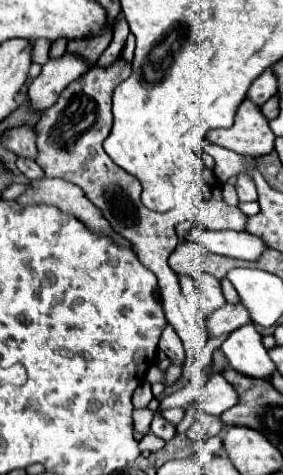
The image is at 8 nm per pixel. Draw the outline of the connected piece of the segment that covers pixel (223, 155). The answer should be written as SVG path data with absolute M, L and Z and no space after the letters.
M208 139L204 141L202 149L216 161L216 167L214 167L214 175L218 177L220 183L226 183L228 177L240 173L240 169L244 169L244 161L240 155L236 155L234 151L228 151L228 149L222 149L220 145L214 145L210 143Z

